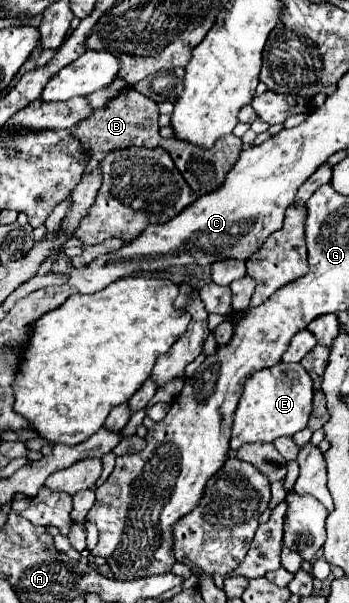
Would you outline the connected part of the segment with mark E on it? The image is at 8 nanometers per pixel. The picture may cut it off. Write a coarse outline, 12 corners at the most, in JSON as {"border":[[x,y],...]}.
{"border":[[278,363],[244,383],[230,449],[308,425],[312,381]]}

